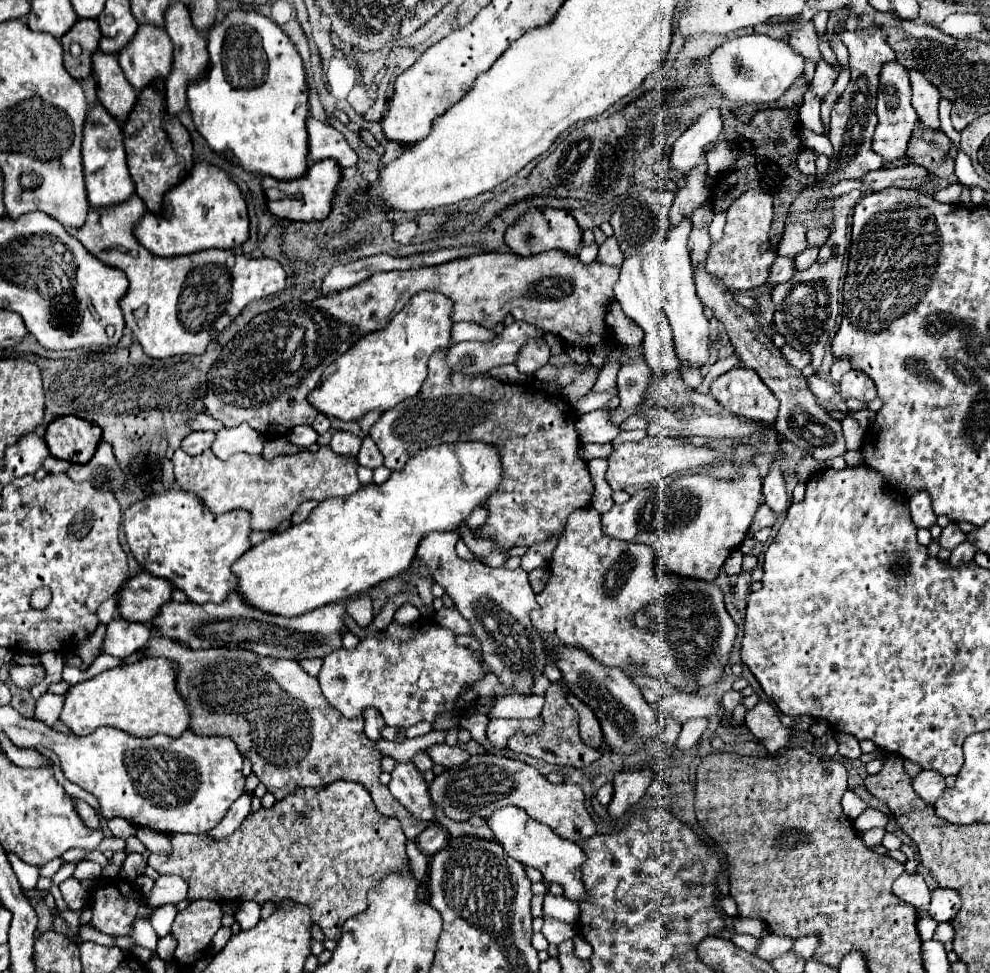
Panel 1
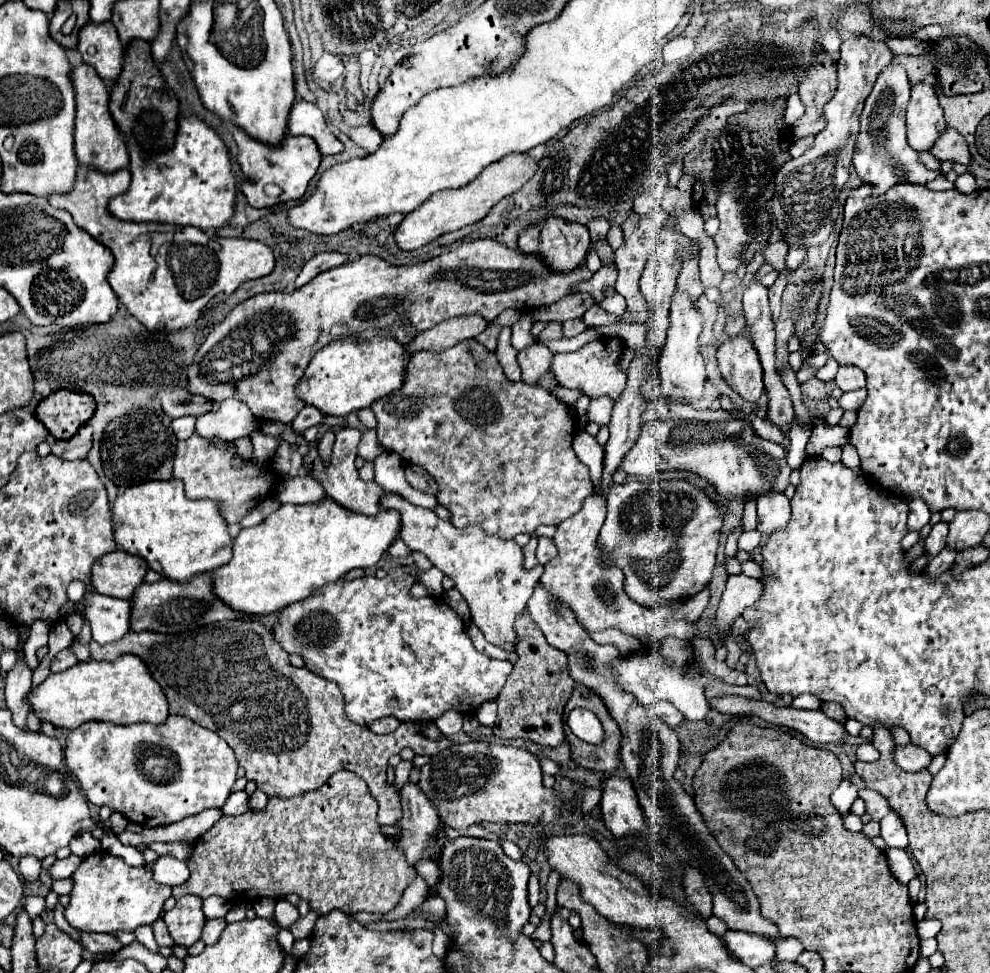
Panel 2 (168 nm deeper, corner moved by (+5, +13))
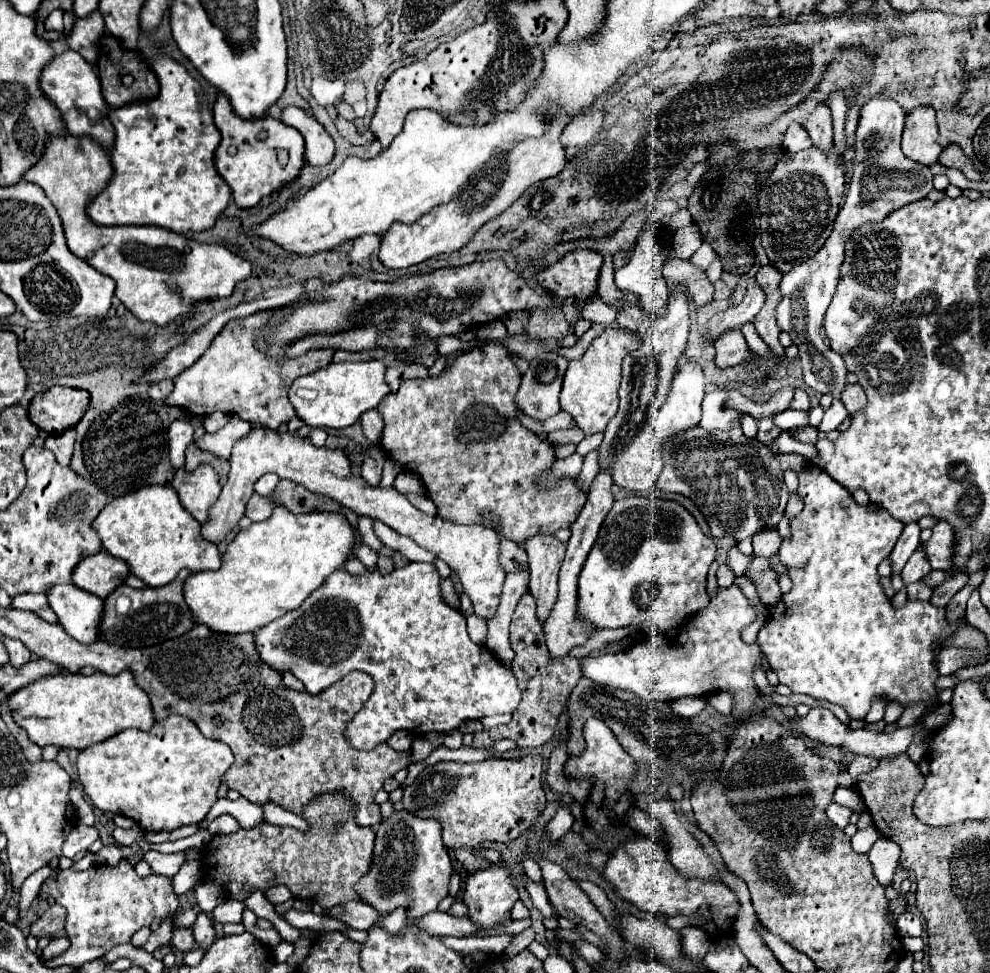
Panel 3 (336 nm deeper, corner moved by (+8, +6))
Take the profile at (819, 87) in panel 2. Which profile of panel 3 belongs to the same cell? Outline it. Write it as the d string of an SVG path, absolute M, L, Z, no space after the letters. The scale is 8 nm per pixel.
M819 103L815 111L805 119L803 129L809 133L813 145L821 149L829 149L833 143L833 123L831 123L831 111L827 103Z

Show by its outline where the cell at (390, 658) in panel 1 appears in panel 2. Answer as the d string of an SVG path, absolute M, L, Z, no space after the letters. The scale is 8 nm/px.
M396 566L386 578L362 576L356 580L336 580L334 584L326 584L326 588L318 588L314 596L284 608L278 622L272 624L274 640L288 654L302 656L310 672L340 686L348 700L348 718L356 724L368 726L386 716L402 722L436 722L448 710L474 714L480 704L500 696L512 672L512 662L490 658L474 648L462 618L442 598L410 596L410 588L416 584L414 574L406 566Z

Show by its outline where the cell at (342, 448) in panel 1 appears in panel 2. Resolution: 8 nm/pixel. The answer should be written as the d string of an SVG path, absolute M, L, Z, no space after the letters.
M342 428L342 430L338 430L336 432L336 442L334 442L334 448L332 448L330 464L322 472L316 472L314 478L326 488L328 496L334 502L342 504L342 508L348 508L348 510L364 514L364 516L376 516L378 510L380 510L378 500L384 494L384 488L378 486L376 482L364 482L358 476L358 470L354 466L354 458L356 458L356 446L360 442L360 436L362 434L356 428Z

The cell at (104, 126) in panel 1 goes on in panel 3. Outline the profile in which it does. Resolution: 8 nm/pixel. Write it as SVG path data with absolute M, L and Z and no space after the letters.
M65 51L63 55L57 55L41 73L41 89L43 93L57 105L57 109L63 115L63 121L67 125L69 135L73 137L91 137L97 141L105 151L111 151L115 143L115 131L109 121L107 103L103 103L99 77L93 65L89 65L81 55L75 51Z

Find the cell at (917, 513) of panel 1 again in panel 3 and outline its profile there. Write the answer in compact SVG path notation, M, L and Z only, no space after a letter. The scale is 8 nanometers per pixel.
M907 523L893 553L889 555L889 559L893 561L893 573L901 573L903 565L907 563L907 559L913 555L913 551L919 547L919 533L921 533L921 527L917 523Z

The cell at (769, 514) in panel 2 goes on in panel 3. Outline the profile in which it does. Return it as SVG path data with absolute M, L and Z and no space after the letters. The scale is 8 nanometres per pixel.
M761 529L753 535L753 551L757 557L771 559L781 545L781 535L777 529Z

